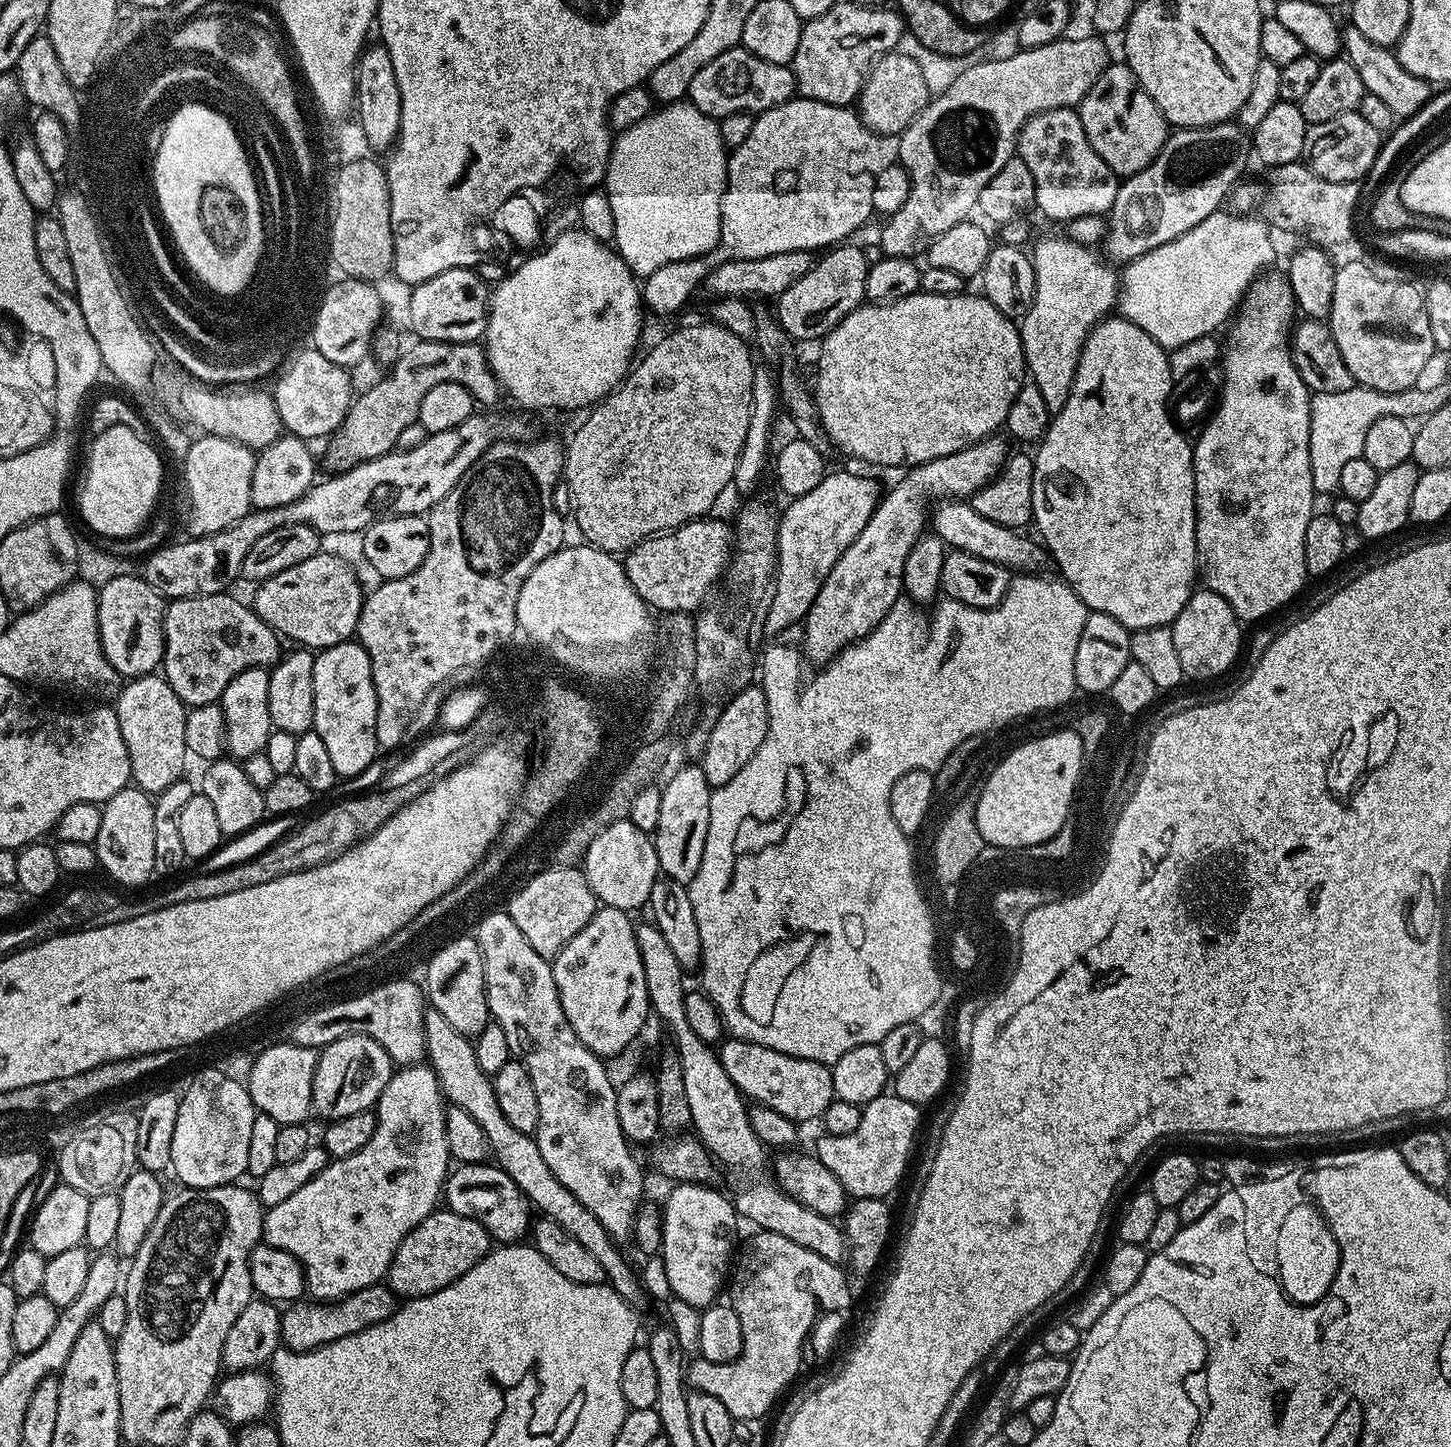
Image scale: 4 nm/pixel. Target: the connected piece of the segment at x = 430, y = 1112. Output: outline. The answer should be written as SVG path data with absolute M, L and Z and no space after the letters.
M404 1066L393 1071L386 1090L382 1090L379 1100L374 1105L374 1111L376 1113L374 1138L370 1138L370 1142L366 1142L366 1146L362 1146L362 1150L358 1154L350 1154L341 1160L333 1159L318 1175L310 1178L310 1182L306 1182L306 1186L302 1186L296 1193L290 1194L290 1198L286 1198L286 1202L269 1208L264 1213L263 1243L294 1254L294 1258L298 1258L298 1262L304 1267L304 1275L308 1277L307 1291L309 1293L324 1292L323 1299L328 1302L346 1298L358 1290L368 1288L372 1284L381 1283L387 1277L390 1262L394 1258L398 1246L402 1246L402 1238L406 1238L406 1234L410 1234L410 1230L414 1230L414 1226L421 1224L431 1212L437 1211L439 1204L436 1203L441 1203L444 1186L450 1175L446 1118L444 1117L446 1097L440 1091L440 1084L436 1080L436 1074L431 1067Z

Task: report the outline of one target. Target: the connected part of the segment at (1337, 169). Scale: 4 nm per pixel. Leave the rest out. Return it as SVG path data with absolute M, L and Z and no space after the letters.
M1359 111L1338 114L1338 118L1330 118L1330 122L1318 122L1311 125L1306 134L1306 146L1302 157L1318 178L1326 178L1330 182L1360 182L1363 176L1378 164L1382 149L1382 134L1360 116Z

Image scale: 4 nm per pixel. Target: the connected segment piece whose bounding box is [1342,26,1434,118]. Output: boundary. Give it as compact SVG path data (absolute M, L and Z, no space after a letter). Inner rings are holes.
M1351 26L1343 29L1342 52L1354 66L1354 70L1358 70L1358 75L1362 77L1364 91L1375 94L1385 106L1390 106L1390 110L1398 118L1415 115L1434 95L1433 85L1429 84L1427 80L1407 72L1398 62L1392 48L1383 48L1370 42L1370 38L1366 38L1366 34L1362 34L1362 30Z

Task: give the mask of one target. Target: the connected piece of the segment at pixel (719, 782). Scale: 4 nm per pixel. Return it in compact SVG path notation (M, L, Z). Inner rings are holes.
M744 688L728 705L725 703L710 731L703 755L698 760L698 767L702 774L706 774L708 787L715 790L726 786L726 782L730 782L730 778L734 778L734 774L738 774L738 770L742 770L742 766L746 766L746 762L758 754L758 746L762 746L762 738L766 738L767 729L768 711L763 688Z

